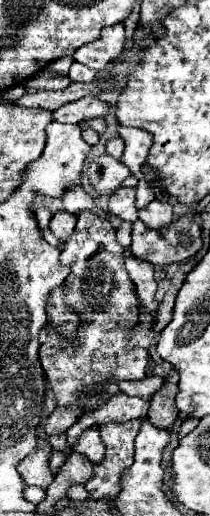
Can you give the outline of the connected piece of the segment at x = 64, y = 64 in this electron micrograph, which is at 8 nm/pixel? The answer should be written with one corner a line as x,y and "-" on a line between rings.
66,55
66,57
58,59
56,63
50,63
50,65
48,65
48,69
50,69
50,71
54,71
54,73
60,73
60,75
66,75
72,63
74,63
74,59
72,59
70,55

